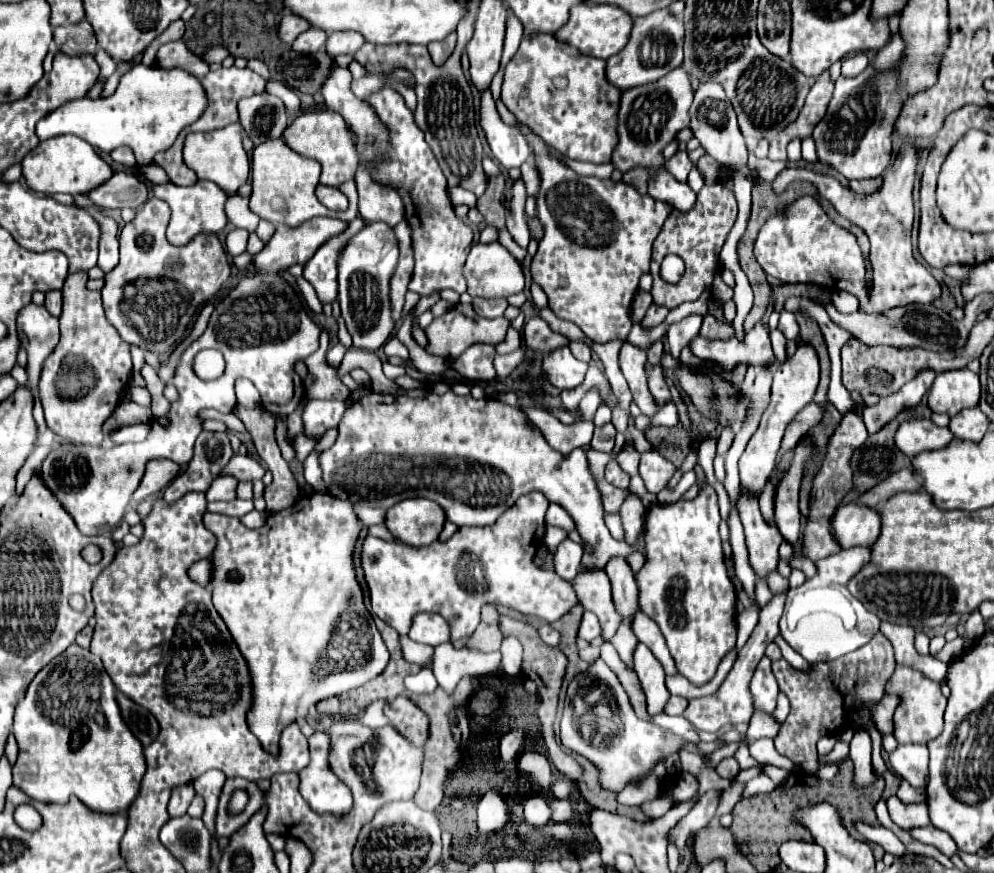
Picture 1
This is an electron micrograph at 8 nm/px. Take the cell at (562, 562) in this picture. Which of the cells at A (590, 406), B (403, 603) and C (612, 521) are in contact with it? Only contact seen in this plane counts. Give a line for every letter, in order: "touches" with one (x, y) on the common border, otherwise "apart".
A: apart
B: touches (562, 578)
C: apart

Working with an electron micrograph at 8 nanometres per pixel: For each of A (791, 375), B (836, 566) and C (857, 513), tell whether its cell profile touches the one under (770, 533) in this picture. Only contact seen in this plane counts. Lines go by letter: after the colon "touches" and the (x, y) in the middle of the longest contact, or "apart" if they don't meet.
A: touches (749, 496)
B: apart
C: apart

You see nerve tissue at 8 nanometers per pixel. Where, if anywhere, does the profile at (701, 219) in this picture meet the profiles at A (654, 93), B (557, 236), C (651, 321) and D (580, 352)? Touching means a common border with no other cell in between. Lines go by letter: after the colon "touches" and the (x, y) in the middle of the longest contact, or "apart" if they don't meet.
A: touches (688, 209)
B: touches (655, 238)
C: touches (661, 305)
D: apart

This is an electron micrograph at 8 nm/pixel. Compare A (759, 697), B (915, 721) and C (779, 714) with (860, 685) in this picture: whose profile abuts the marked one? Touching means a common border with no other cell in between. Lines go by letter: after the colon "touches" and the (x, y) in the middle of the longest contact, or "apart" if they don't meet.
A: touches (774, 677)
B: touches (889, 677)
C: touches (788, 705)

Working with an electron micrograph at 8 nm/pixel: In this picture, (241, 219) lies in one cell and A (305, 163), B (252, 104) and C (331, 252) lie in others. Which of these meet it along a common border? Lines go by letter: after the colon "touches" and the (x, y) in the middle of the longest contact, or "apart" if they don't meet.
A: touches (253, 211)
B: apart
C: apart

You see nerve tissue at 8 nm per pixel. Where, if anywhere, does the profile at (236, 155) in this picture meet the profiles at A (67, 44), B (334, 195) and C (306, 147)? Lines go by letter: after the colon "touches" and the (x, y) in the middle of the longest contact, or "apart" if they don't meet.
A: apart
B: apart
C: apart

